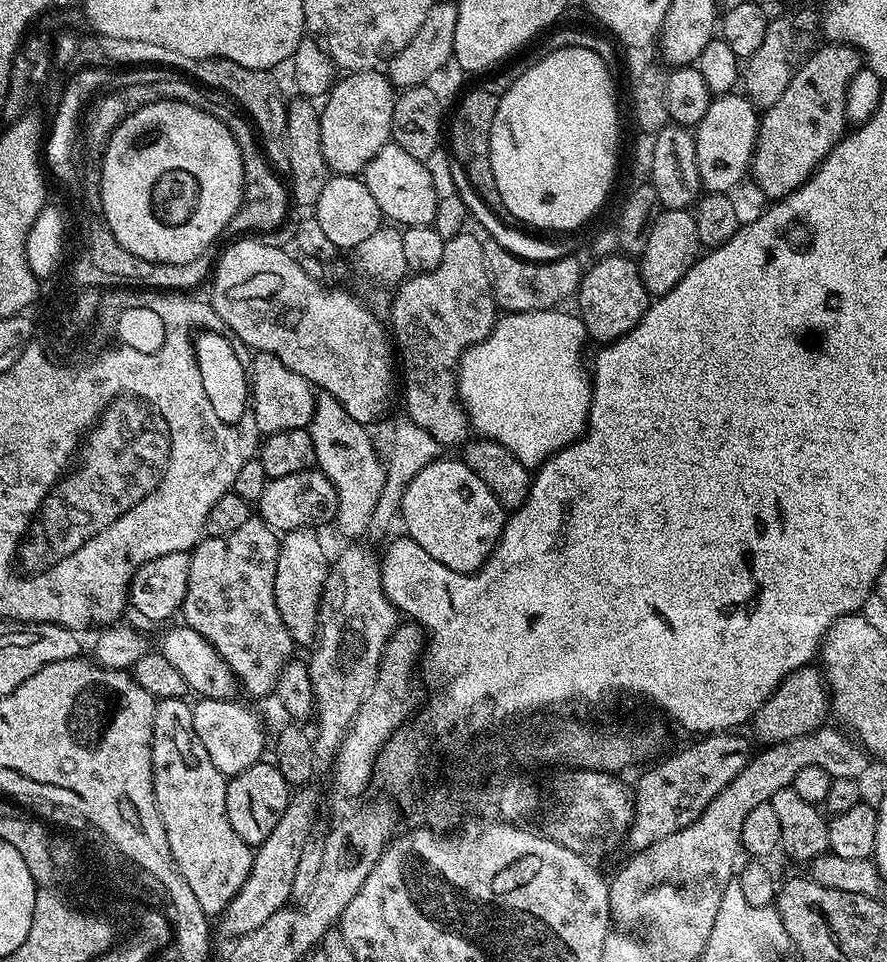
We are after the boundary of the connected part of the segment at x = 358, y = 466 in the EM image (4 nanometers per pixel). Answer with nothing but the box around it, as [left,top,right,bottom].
[307,392,385,540]

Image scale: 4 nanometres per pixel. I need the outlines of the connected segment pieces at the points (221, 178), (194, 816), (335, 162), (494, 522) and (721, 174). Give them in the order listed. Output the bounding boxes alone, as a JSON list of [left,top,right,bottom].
[[101,100,244,264],[152,699,254,917],[320,71,398,176],[398,458,506,574],[694,94,760,193]]

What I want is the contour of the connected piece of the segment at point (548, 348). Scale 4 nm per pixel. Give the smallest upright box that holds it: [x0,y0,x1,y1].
[456,308,592,470]

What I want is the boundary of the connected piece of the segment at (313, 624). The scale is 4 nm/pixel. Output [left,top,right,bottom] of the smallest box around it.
[274,528,330,645]

